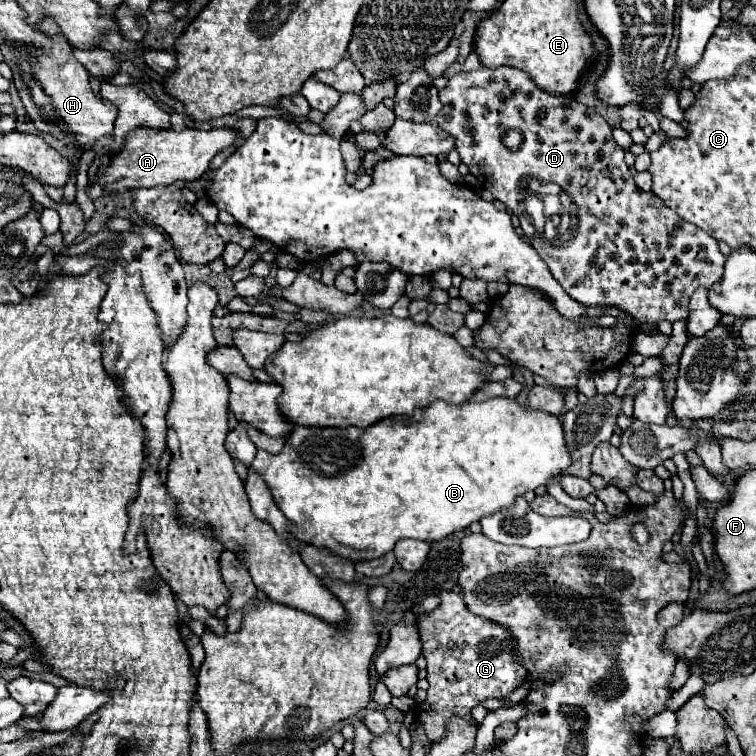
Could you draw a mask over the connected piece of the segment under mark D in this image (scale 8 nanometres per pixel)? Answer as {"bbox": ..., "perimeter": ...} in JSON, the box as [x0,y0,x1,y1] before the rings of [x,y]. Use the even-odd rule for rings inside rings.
{"bbox":[436,66,724,324],"perimeter":[[[500,66],[500,68],[478,68],[474,72],[458,72],[456,76],[450,78],[448,86],[444,90],[440,90],[440,102],[442,102],[442,110],[440,114],[436,116],[436,124],[446,130],[450,136],[456,138],[456,150],[462,158],[462,162],[470,168],[470,172],[478,178],[478,182],[488,190],[492,192],[492,196],[502,202],[514,216],[518,218],[524,218],[524,190],[522,190],[522,180],[524,178],[536,178],[540,182],[554,182],[558,184],[576,204],[578,208],[578,228],[574,230],[572,238],[568,242],[562,244],[562,248],[544,248],[544,254],[540,254],[540,258],[548,264],[548,270],[552,272],[552,276],[562,284],[562,288],[580,304],[584,306],[616,306],[628,314],[632,314],[634,320],[638,322],[648,322],[648,324],[658,324],[660,320],[668,320],[668,322],[678,322],[678,320],[684,320],[688,318],[688,302],[690,302],[690,296],[698,290],[698,288],[706,288],[710,290],[714,282],[718,282],[722,278],[722,272],[724,272],[724,256],[722,252],[718,250],[718,242],[706,234],[704,230],[700,230],[698,226],[694,224],[688,224],[686,220],[682,220],[674,210],[670,210],[668,206],[664,206],[664,202],[660,202],[660,198],[656,198],[652,192],[644,192],[640,190],[636,184],[634,184],[634,178],[630,176],[630,170],[624,162],[624,150],[614,142],[612,138],[612,128],[608,126],[608,122],[596,114],[594,110],[590,110],[588,106],[576,102],[572,96],[552,96],[544,90],[540,90],[530,78],[528,74],[524,74],[522,70],[516,70],[516,68],[506,68],[506,66]]]}

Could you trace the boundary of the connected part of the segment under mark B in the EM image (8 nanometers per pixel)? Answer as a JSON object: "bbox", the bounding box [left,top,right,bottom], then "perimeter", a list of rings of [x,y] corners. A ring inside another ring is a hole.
{"bbox":[252,398,572,562],"perimeter":[[[490,398],[486,402],[472,402],[472,404],[464,402],[458,406],[436,400],[426,410],[416,410],[416,414],[412,414],[412,418],[408,418],[408,422],[404,422],[404,420],[398,422],[398,418],[392,416],[392,418],[384,418],[364,430],[356,428],[356,426],[348,426],[348,428],[296,426],[294,432],[286,438],[284,450],[280,454],[270,454],[270,452],[258,450],[256,458],[252,462],[252,468],[264,476],[276,504],[280,506],[280,510],[284,512],[288,522],[292,522],[290,532],[296,534],[296,538],[300,538],[306,544],[312,544],[316,548],[328,548],[328,550],[332,550],[332,554],[336,554],[340,558],[346,558],[352,562],[362,562],[362,560],[382,558],[402,538],[414,538],[414,540],[426,540],[426,542],[442,540],[442,538],[470,526],[472,522],[478,522],[480,518],[490,516],[496,510],[512,504],[516,496],[522,496],[528,490],[536,490],[538,486],[546,486],[548,478],[560,476],[562,470],[570,466],[570,462],[572,460],[570,460],[570,454],[568,454],[568,448],[564,442],[562,422],[558,416],[552,416],[542,410],[528,410],[528,406],[520,406],[516,398]]]}

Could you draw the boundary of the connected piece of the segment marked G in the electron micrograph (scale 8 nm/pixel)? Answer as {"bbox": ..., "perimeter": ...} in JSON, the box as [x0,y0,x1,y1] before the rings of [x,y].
{"bbox":[414,592,526,742],"perimeter":[[[460,592],[440,594],[440,598],[442,598],[440,606],[436,610],[432,610],[430,616],[420,622],[420,638],[422,638],[422,644],[424,644],[422,654],[428,660],[430,688],[428,688],[426,700],[414,708],[418,722],[424,726],[426,734],[432,742],[438,742],[440,738],[444,738],[448,718],[462,716],[462,718],[472,720],[470,710],[474,706],[482,704],[486,698],[500,698],[502,700],[526,680],[524,666],[520,666],[514,658],[512,636],[508,634],[508,630],[504,630],[502,626],[496,626],[494,622],[484,622],[484,618],[476,618],[476,614],[472,614],[464,606]]]}

